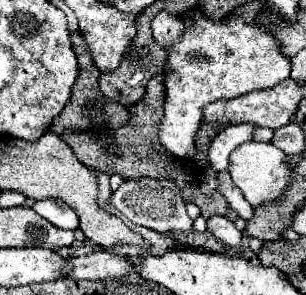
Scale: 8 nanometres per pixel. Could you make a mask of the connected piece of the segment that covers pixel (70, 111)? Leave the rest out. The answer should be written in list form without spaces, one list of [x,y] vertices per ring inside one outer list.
[[[70,32],[70,38],[72,38],[72,48],[74,48],[74,52],[76,52],[76,56],[78,56],[78,68],[80,68],[80,72],[78,72],[78,78],[76,78],[76,82],[74,82],[74,86],[72,86],[72,96],[70,96],[68,104],[66,104],[64,110],[52,120],[50,130],[52,130],[54,134],[62,136],[66,130],[70,130],[70,132],[80,132],[84,130],[97,132],[102,127],[120,128],[120,126],[124,126],[124,124],[128,122],[128,116],[130,116],[128,108],[124,108],[122,104],[112,102],[112,100],[108,100],[108,98],[104,98],[104,96],[100,94],[100,88],[98,88],[100,70],[94,66],[94,60],[92,60],[92,56],[90,56],[90,50],[88,50],[88,46],[86,46],[82,34],[80,34],[80,32]]]

